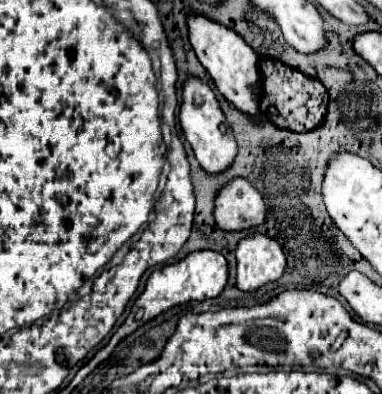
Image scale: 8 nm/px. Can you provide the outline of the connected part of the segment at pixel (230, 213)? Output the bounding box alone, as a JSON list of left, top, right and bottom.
[215,177,265,231]

